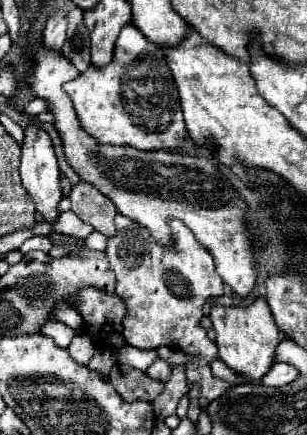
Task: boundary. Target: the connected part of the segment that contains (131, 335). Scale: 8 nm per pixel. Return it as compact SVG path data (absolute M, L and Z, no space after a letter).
M116 215L118 235L108 239L106 257L116 276L115 294L128 305L128 321L124 321L126 343L138 349L158 349L160 345L166 345L192 355L184 369L188 385L200 387L198 403L206 411L214 399L222 397L232 387L212 375L210 363L218 357L218 349L200 325L200 319L204 317L204 303L212 297L224 295L224 283L216 275L212 255L196 241L192 231L182 221L172 219L170 227L178 251L160 247L146 227L128 221L124 215Z

